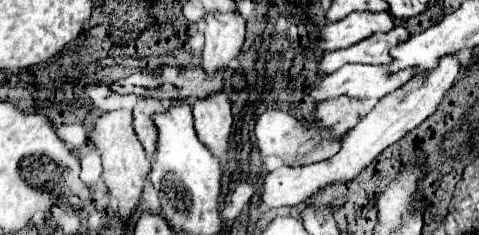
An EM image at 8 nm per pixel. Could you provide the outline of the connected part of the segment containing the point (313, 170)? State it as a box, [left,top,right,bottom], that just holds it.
[261,53,461,209]

